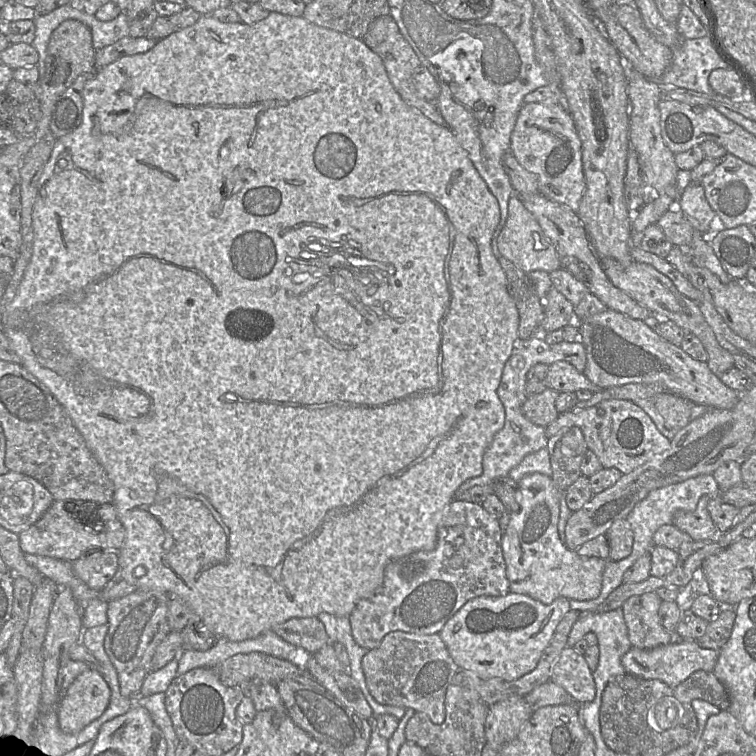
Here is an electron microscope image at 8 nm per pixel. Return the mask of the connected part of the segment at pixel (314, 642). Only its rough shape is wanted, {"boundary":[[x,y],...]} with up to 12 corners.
{"boundary":[[317,617],[291,618],[272,631],[312,655],[331,643]]}

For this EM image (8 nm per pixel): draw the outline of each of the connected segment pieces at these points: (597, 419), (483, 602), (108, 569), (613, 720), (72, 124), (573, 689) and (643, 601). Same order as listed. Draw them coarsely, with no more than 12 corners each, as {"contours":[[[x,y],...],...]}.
{"contours":[[[629,400],[560,413],[603,468],[632,472],[671,444]],[[510,591],[467,601],[439,635],[459,669],[513,681],[569,610]],[[92,551],[72,568],[100,592],[119,568],[118,551]],[[698,670],[676,687],[612,677],[599,710],[614,752],[665,753],[698,732],[694,699],[720,710],[727,689]],[[95,73],[79,75],[52,110],[57,139],[81,123],[83,88]],[[566,646],[550,680],[576,704],[594,700],[592,672],[583,654]],[[655,591],[622,605],[632,647],[671,642]]]}

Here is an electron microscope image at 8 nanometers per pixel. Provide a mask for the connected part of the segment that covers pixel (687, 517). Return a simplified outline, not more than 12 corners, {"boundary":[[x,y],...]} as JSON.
{"boundary":[[702,496],[694,511],[678,511],[672,525],[693,541],[719,531],[707,509],[714,496]]}

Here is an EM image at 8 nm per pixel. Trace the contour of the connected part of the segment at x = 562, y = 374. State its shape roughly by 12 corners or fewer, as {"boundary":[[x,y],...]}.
{"boundary":[[558,361],[549,366],[544,383],[558,392],[584,389],[594,385],[572,364]]}

